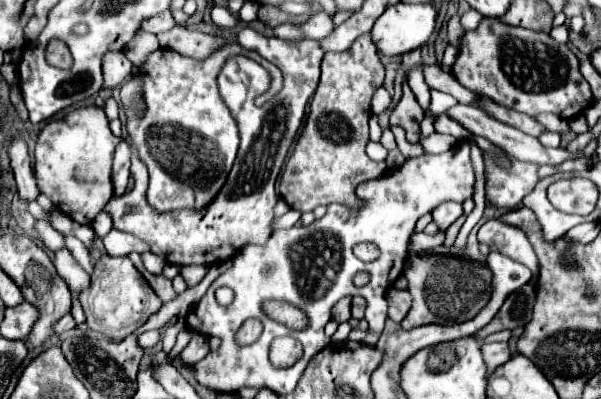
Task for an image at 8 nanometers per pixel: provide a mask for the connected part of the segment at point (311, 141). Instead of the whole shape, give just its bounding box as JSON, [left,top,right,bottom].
[279,34,385,212]

